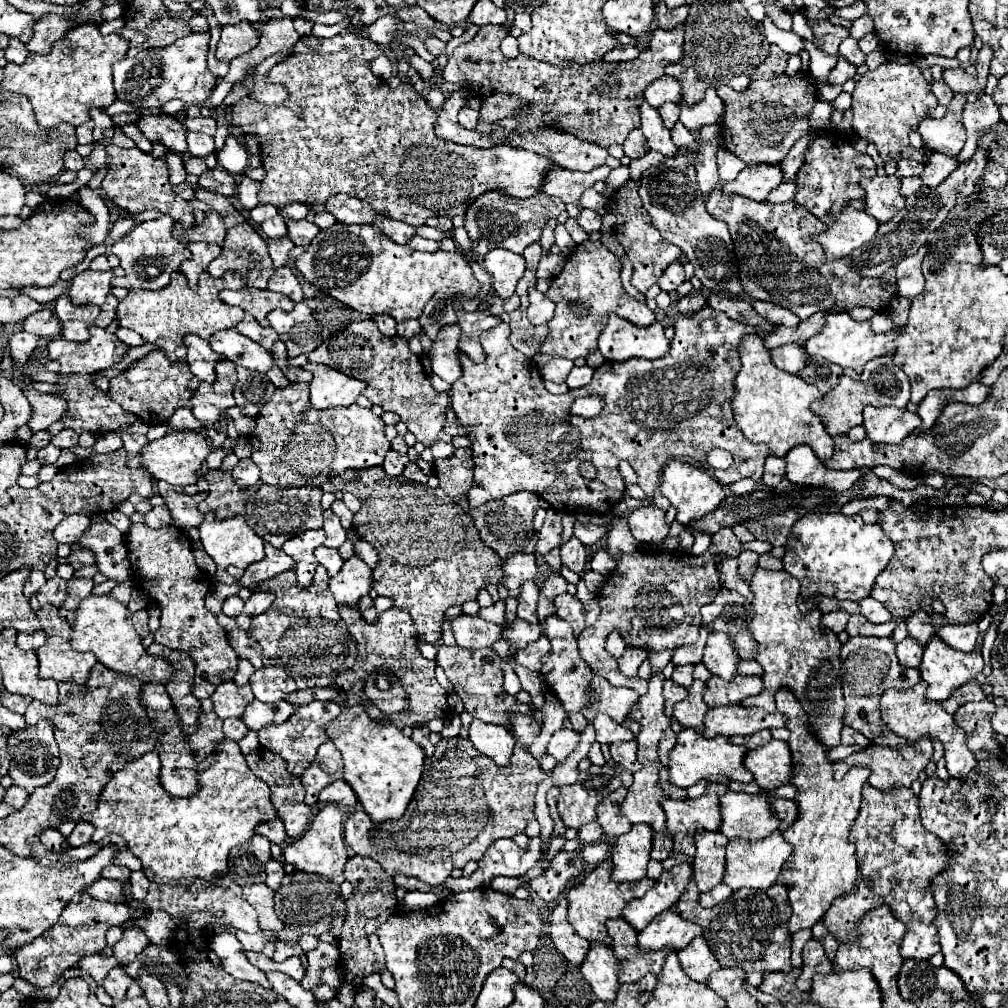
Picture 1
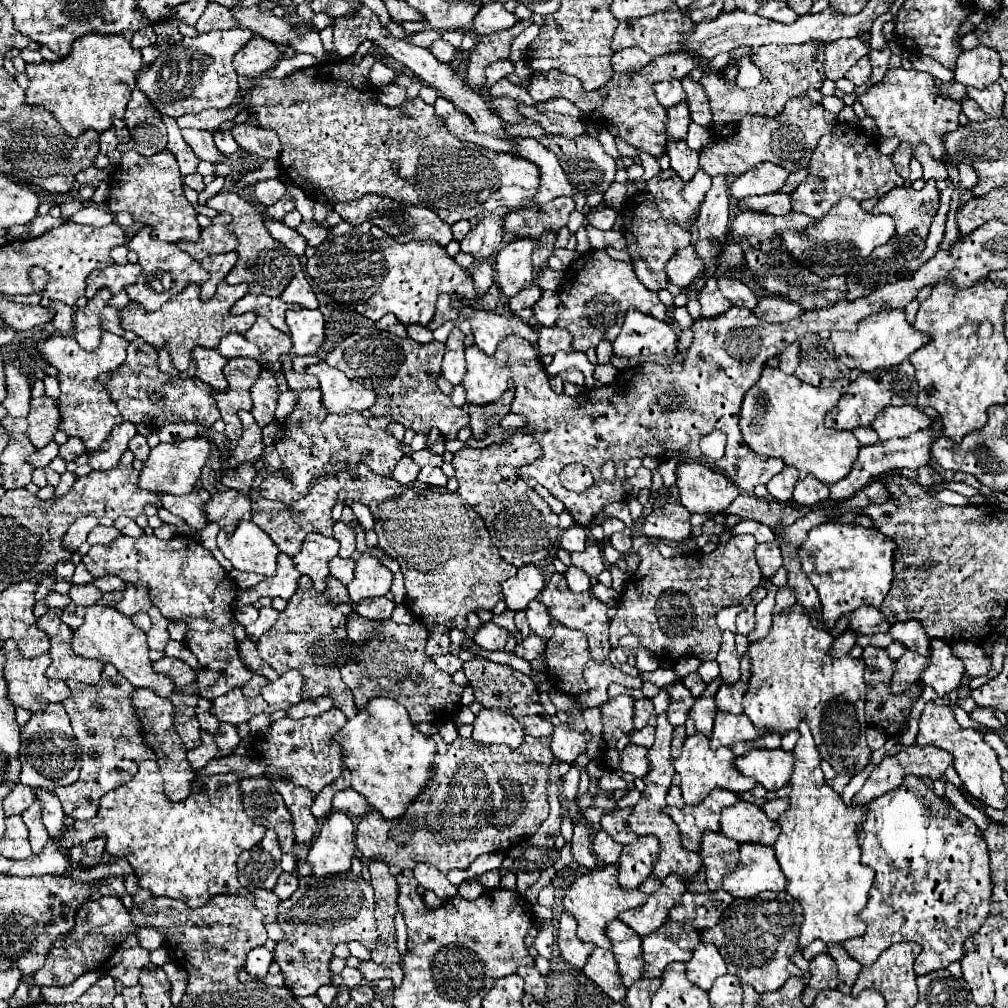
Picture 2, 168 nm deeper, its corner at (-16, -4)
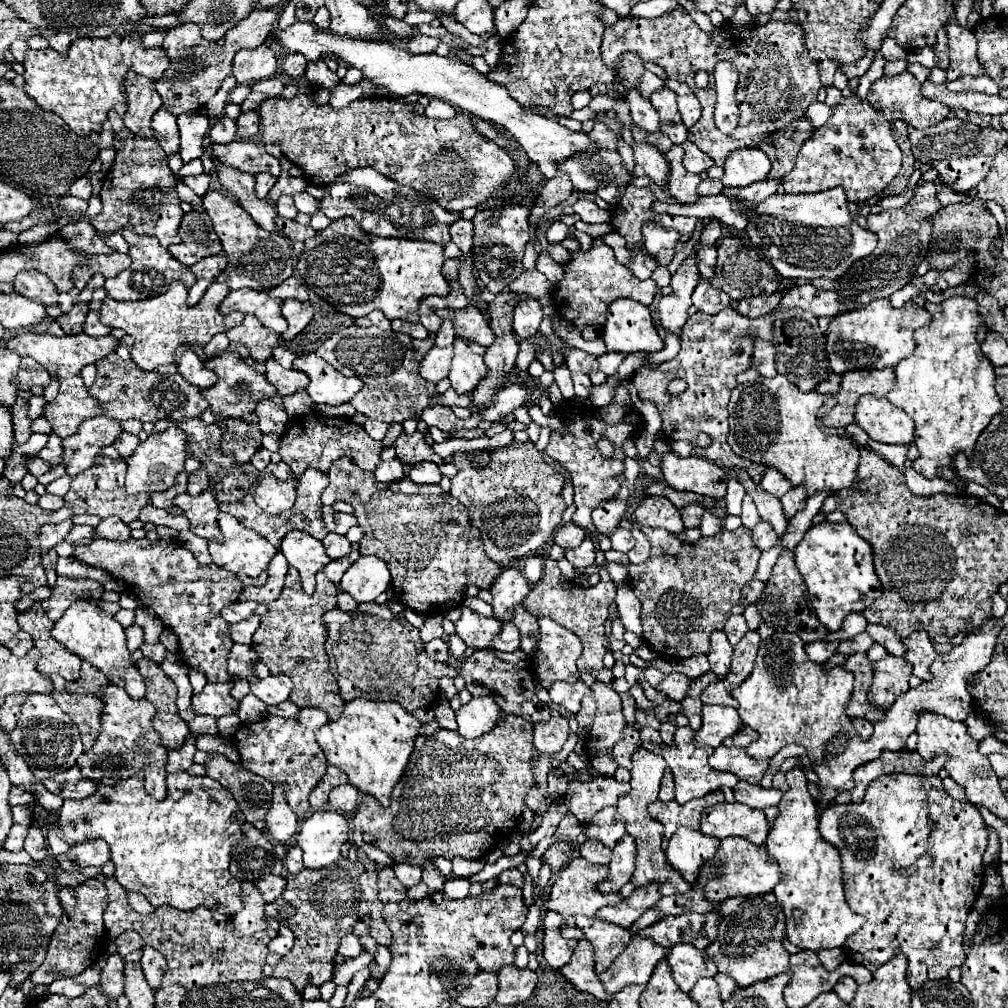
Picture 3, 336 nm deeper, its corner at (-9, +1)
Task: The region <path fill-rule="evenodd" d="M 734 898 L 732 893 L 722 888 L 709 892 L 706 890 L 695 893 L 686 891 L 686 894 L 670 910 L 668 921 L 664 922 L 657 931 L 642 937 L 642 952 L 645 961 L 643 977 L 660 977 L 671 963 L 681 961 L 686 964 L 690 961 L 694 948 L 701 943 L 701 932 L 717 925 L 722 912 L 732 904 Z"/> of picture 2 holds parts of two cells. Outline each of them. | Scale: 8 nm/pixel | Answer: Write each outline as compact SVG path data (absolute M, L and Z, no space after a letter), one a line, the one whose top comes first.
M720 888L716 891L686 891L669 912L668 920L679 921L698 932L717 925L722 912L734 901L732 893Z
M674 920L664 922L660 929L642 937L643 977L660 977L675 961L686 964L699 943L701 932L694 927Z

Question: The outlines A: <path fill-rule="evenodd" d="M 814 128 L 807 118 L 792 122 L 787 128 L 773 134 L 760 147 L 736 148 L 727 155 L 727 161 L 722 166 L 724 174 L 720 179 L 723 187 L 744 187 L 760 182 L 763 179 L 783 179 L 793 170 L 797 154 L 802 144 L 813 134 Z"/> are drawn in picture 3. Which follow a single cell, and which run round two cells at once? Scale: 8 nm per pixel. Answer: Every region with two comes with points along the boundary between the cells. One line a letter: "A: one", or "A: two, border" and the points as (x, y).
A: two, border (760, 147), (770, 162), (766, 178)

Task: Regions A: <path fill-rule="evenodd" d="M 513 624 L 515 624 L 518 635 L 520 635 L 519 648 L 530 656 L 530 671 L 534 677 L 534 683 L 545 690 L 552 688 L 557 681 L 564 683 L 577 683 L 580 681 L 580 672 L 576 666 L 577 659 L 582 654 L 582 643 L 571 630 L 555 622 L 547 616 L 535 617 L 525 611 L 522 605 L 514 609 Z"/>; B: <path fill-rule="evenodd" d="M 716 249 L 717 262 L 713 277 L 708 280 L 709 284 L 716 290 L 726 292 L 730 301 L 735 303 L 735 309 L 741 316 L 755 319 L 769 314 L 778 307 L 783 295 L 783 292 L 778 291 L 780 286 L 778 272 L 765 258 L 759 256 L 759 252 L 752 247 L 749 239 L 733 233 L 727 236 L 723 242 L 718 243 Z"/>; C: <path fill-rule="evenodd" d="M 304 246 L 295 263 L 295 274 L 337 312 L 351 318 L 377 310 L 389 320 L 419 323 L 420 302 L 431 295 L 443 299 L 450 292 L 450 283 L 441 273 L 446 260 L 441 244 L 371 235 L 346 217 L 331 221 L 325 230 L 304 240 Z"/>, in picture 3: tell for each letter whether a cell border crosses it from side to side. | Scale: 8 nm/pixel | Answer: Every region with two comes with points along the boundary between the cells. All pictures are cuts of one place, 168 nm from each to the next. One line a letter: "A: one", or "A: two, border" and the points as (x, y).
A: two, border (538, 617), (537, 623), (539, 626), (536, 645), (529, 655)
B: two, border (777, 291), (771, 295), (744, 297), (735, 303)
C: one

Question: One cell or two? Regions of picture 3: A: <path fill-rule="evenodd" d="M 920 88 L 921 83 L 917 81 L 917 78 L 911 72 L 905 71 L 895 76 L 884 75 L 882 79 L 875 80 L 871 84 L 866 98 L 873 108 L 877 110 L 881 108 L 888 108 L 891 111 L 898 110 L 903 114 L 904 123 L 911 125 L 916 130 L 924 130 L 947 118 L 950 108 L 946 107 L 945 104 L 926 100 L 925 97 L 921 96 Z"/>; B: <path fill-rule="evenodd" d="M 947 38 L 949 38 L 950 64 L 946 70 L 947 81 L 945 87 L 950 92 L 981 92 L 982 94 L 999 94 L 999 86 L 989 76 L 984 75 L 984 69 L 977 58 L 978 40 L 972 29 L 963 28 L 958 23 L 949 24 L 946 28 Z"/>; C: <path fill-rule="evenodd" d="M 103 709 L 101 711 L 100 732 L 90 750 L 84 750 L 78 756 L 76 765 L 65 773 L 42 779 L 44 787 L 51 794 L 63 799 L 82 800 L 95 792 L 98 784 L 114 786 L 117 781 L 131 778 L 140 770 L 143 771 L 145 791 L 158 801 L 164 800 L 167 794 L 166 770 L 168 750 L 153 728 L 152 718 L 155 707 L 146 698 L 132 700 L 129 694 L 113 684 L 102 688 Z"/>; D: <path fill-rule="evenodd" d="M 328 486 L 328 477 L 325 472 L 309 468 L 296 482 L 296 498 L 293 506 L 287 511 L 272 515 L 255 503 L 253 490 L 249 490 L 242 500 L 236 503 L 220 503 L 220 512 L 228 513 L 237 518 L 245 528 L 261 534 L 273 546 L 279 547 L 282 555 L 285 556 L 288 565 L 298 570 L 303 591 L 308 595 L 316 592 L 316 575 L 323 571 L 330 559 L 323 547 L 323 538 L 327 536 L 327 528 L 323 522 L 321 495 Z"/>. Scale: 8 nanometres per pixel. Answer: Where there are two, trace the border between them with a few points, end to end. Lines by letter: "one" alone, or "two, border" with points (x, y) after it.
A: one
B: two, border (983, 75), (961, 75), (947, 81)
C: two, border (76, 764), (80, 773), (85, 778), (98, 783)
D: two, border (321, 541), (304, 531), (293, 529), (280, 540), (279, 546)

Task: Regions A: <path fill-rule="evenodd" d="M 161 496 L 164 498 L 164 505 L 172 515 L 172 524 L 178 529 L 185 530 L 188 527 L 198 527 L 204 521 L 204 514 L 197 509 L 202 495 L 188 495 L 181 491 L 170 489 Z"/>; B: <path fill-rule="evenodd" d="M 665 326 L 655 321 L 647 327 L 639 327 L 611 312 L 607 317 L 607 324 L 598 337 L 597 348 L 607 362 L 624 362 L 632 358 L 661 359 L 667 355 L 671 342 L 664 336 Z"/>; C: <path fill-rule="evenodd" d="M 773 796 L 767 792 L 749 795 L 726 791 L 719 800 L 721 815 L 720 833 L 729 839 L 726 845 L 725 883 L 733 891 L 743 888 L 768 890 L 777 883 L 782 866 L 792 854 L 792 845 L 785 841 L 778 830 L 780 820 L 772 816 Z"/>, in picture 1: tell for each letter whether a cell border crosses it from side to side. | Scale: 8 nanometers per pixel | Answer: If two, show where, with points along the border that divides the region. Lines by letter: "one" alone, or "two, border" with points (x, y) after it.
A: one
B: one
C: two, border (777, 830), (757, 839), (735, 837), (729, 840)

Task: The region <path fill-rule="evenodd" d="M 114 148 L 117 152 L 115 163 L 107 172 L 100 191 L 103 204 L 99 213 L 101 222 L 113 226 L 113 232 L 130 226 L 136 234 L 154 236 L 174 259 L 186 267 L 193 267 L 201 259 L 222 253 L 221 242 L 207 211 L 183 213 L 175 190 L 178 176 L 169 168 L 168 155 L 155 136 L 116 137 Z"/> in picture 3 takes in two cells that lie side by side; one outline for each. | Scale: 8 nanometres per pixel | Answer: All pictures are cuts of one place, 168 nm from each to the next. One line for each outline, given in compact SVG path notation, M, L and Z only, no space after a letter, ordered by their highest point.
M133 136L114 138L115 163L107 172L100 191L103 209L101 222L113 226L113 232L132 227L133 232L145 236L154 236L164 248L178 244L178 225L181 224L184 211L175 190L178 182L168 166L168 155L159 146L156 137Z
M187 212L178 225L178 244L167 247L169 254L183 266L193 267L199 260L222 253L213 223L205 212Z

